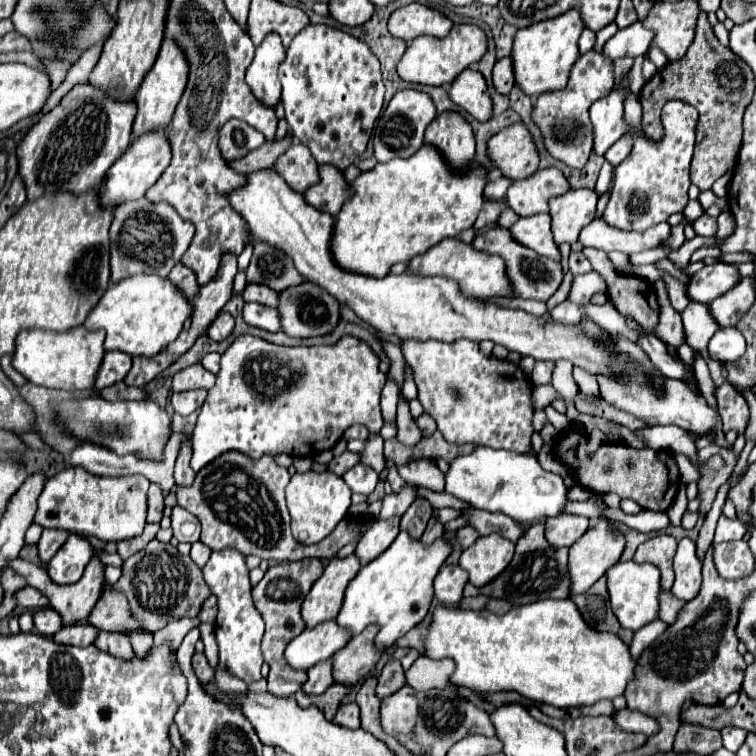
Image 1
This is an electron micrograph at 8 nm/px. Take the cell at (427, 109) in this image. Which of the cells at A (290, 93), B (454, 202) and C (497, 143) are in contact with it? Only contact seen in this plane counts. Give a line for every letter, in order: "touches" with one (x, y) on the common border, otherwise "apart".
A: touches (375, 124)
B: touches (402, 157)
C: apart

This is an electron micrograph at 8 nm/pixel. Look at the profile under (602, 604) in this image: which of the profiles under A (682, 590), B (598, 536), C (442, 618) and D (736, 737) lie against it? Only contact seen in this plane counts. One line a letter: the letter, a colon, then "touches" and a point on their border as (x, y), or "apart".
A: apart
B: touches (590, 586)
C: touches (597, 627)
D: apart

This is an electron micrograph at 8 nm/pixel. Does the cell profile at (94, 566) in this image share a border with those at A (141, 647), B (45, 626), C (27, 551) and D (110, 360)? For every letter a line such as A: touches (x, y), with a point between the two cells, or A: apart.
A: apart
B: touches (58, 613)
C: touches (33, 563)
D: apart

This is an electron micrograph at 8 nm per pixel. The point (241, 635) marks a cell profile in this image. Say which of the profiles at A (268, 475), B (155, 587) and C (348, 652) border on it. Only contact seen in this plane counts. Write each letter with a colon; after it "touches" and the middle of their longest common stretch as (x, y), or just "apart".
A: touches (231, 548)
B: touches (205, 581)
C: apart

